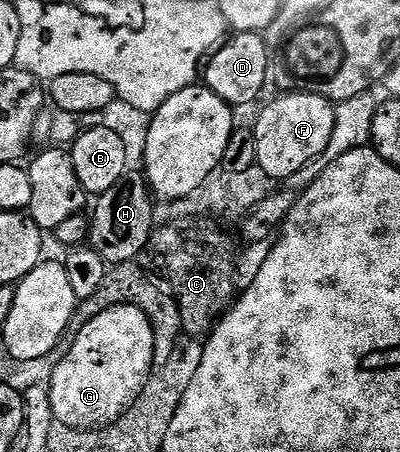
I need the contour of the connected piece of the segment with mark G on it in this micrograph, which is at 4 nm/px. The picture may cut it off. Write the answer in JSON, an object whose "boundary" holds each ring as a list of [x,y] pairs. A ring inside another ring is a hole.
{"boundary":[[[123,304],[120,307],[107,309],[99,313],[84,325],[79,333],[79,341],[71,345],[71,353],[63,357],[63,362],[53,367],[53,376],[47,379],[51,393],[53,418],[62,428],[76,428],[79,431],[92,431],[106,427],[117,419],[125,417],[125,410],[132,406],[138,396],[138,388],[145,380],[146,367],[149,367],[152,336],[150,335],[150,319],[138,307]]]}

